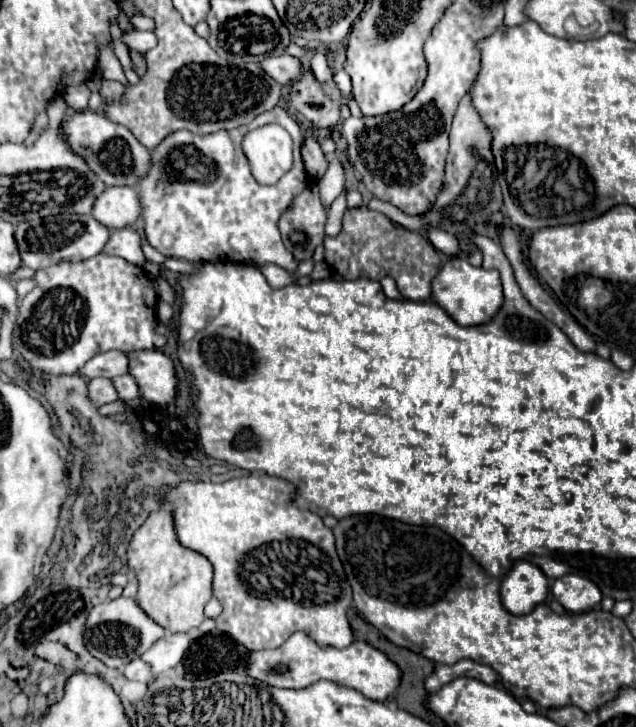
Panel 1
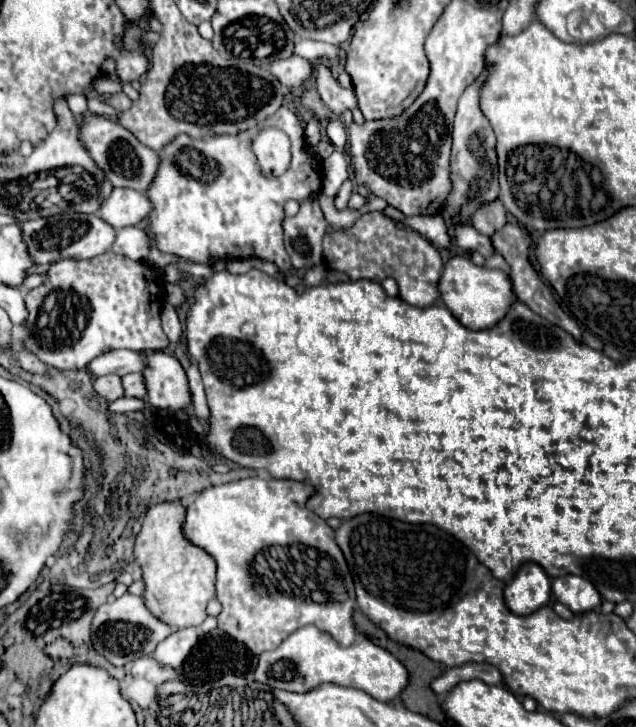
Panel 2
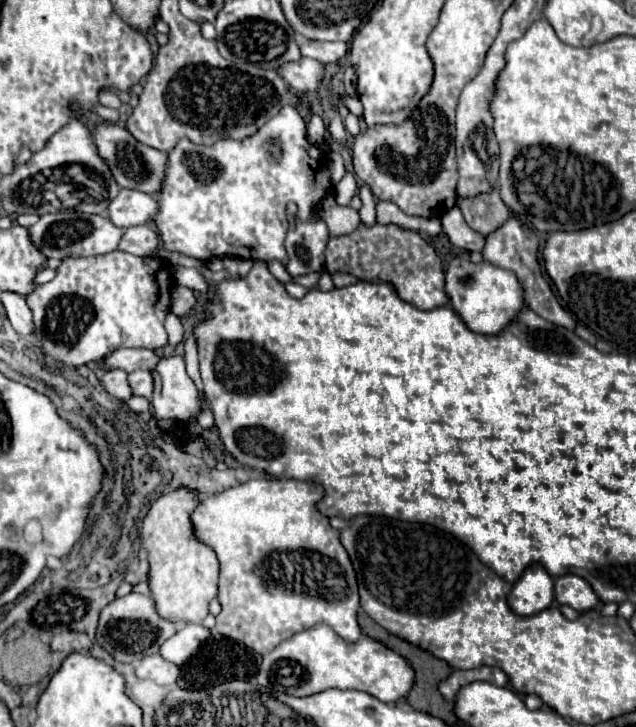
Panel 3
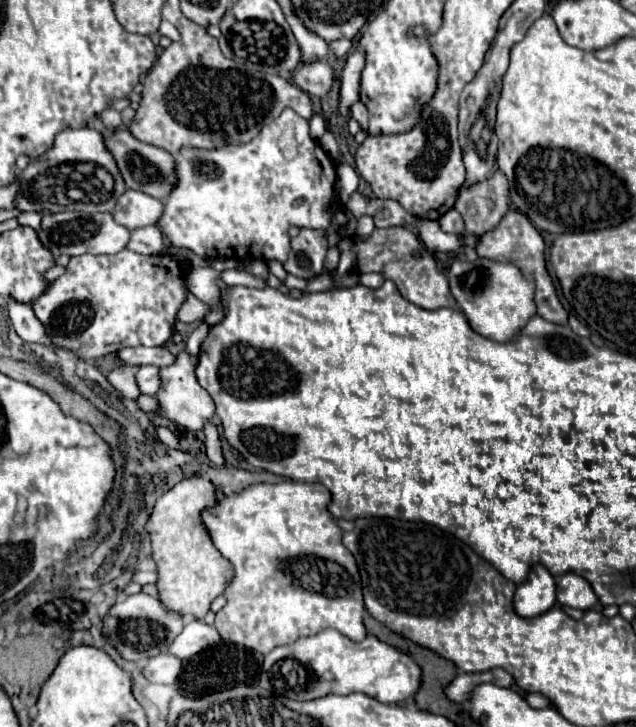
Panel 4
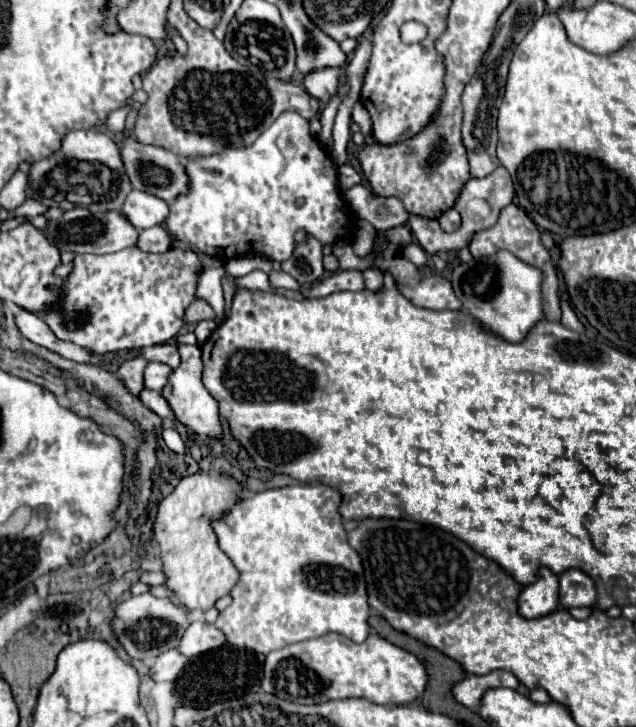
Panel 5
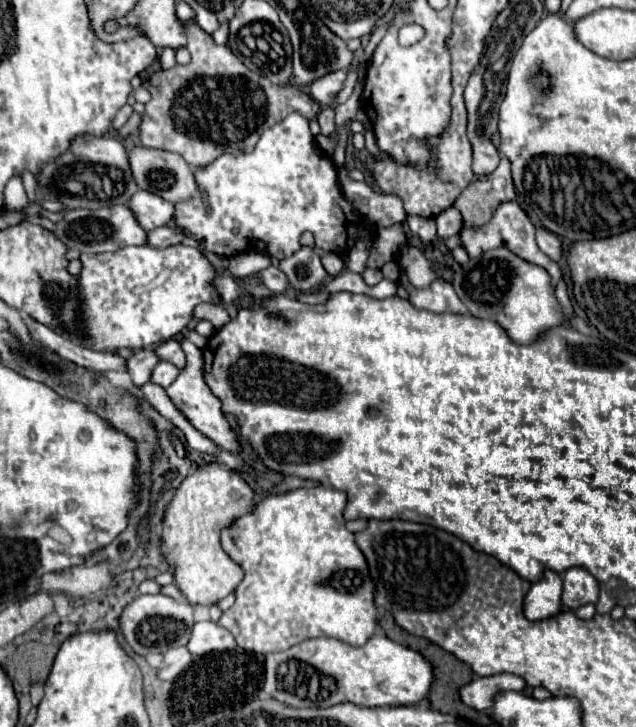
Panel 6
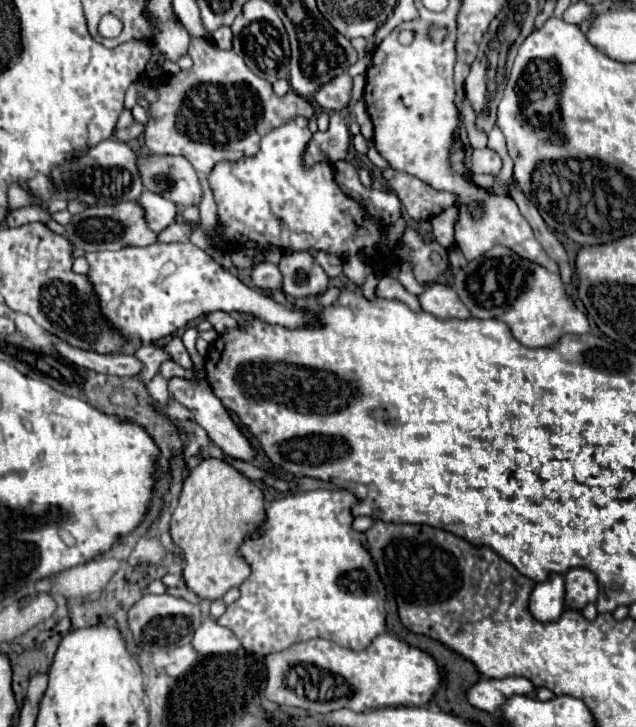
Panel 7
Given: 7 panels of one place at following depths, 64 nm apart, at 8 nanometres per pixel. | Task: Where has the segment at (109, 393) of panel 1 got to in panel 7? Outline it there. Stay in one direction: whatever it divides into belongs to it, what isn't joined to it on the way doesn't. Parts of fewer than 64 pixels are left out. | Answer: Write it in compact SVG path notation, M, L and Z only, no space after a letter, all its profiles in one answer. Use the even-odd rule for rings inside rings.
M154 344L138 348L134 356L142 362L142 370L136 374L136 378L142 380L142 382L152 380L152 378L156 376L156 372L158 372L160 364L162 364L164 360L168 360L168 354L164 354L164 350L162 350L160 346L154 346Z

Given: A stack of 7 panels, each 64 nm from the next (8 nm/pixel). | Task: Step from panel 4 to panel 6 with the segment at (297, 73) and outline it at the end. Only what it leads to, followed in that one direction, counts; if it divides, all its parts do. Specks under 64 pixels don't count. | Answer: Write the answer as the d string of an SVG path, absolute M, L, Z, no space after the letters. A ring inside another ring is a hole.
M328 72L328 76L322 76L320 80L314 80L310 84L310 96L320 104L320 106L330 106L338 90L342 88L346 80L346 72Z

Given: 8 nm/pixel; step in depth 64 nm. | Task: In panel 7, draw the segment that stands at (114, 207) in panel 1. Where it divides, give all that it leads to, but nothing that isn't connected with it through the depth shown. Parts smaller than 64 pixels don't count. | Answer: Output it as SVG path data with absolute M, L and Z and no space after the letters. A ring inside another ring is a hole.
M144 190L138 198L138 204L144 210L144 220L148 228L152 228L154 232L164 230L176 220L176 214L178 214L176 204L172 204L170 200L164 200L160 194Z

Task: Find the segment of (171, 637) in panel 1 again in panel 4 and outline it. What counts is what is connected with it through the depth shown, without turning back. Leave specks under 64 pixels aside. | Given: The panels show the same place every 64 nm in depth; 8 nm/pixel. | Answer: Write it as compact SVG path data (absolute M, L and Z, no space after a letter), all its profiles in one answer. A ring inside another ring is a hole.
M192 620L184 626L180 636L176 636L176 640L172 640L172 644L168 644L166 652L180 658L180 660L188 660L190 656L198 654L208 644L218 642L218 640L220 640L220 636L212 626Z

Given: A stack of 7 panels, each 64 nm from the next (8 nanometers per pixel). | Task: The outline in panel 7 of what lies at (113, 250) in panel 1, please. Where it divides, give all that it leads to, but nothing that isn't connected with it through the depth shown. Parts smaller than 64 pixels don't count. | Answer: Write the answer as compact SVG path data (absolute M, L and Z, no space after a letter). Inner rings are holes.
M174 222L170 224L168 228L164 228L162 232L158 232L158 242L184 242L188 236L190 236L192 228L190 224L184 224L184 222Z

